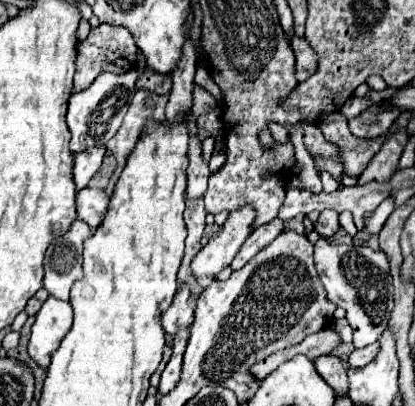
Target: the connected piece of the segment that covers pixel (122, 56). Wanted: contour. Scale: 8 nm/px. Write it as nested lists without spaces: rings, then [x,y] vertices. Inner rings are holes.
[[[98,24],[96,28],[90,30],[90,34],[88,34],[86,40],[78,42],[76,52],[78,52],[78,56],[76,56],[74,92],[82,92],[102,72],[114,72],[114,74],[128,72],[134,66],[134,62],[136,62],[138,48],[136,48],[134,38],[130,36],[130,32],[126,28],[122,28],[122,26],[110,26],[110,24]]]

